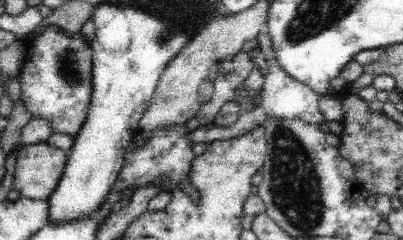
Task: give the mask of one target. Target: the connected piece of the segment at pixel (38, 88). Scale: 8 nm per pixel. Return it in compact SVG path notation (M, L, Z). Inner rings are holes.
M53 26L47 27L29 47L29 57L19 78L22 103L30 115L49 122L54 133L76 136L84 125L92 99L92 49L81 34L66 35Z

